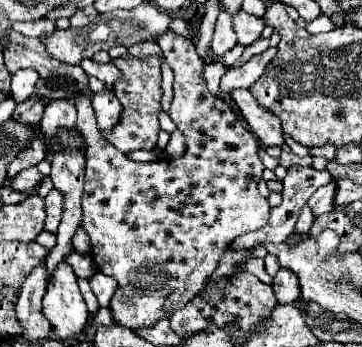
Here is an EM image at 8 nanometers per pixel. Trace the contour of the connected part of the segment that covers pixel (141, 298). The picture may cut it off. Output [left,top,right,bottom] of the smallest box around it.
[72,32,270,330]

